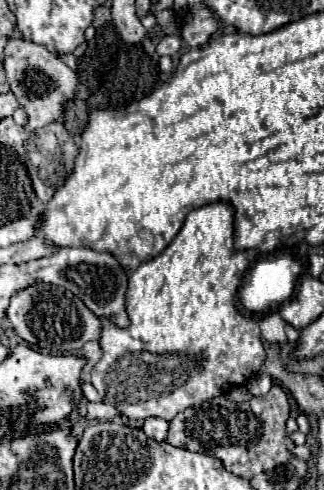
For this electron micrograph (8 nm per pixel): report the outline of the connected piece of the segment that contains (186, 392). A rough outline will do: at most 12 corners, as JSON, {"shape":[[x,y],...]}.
{"shape":[[226,202],[130,274],[90,382],[172,420],[264,362]]}

